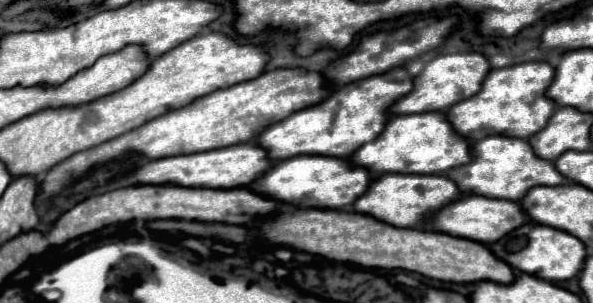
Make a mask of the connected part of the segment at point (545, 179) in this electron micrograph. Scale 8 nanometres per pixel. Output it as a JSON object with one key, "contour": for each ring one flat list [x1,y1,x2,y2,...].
{"contour":[[491,135,477,143,471,143,469,153,471,153,471,161,467,165,449,169,445,173,451,181,455,181,461,193,519,201,533,187,565,183,565,177,555,169,553,163,547,163,545,159,535,159,535,155,531,155,531,147,527,147,525,139]]}

